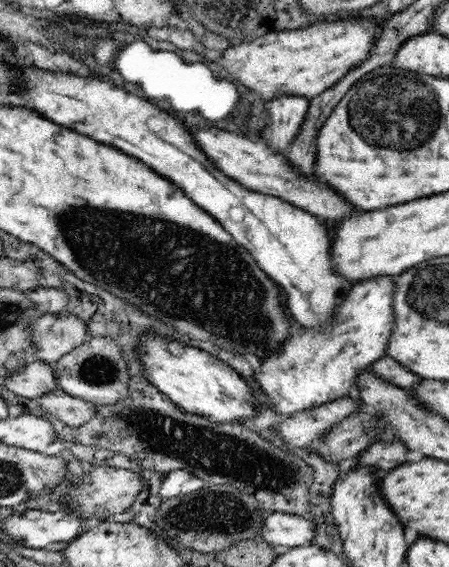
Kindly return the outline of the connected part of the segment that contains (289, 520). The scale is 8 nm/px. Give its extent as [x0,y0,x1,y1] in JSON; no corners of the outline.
[262,512,316,550]

